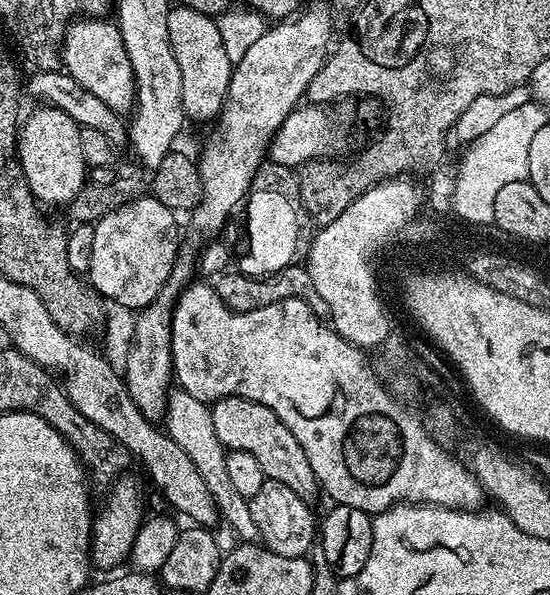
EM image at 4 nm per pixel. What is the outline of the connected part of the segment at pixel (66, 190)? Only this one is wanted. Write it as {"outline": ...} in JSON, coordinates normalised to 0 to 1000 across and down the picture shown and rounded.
{"outline":[[[67,178],[47,202],[44,197],[31,225],[31,269],[69,345],[125,346],[158,308],[158,277],[144,239],[147,218],[145,208],[105,182]]]}

